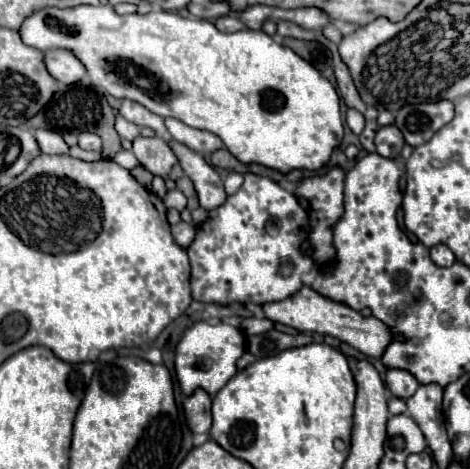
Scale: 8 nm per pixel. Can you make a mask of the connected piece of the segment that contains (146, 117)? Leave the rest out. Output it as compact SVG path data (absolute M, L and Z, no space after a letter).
M123 100L121 108L119 108L119 114L121 114L123 118L127 118L129 122L133 122L135 126L151 128L151 130L157 132L159 136L169 138L167 128L165 128L165 124L163 124L163 118L157 116L157 114L153 114L151 110L147 110L145 106L141 106L141 104L133 102L133 100Z

